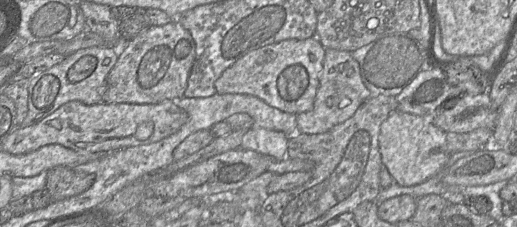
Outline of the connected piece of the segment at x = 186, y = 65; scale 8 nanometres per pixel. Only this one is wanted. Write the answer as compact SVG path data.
M178 20L148 26L120 48L116 64L106 79L104 103L157 104L184 97L195 61L195 42Z

